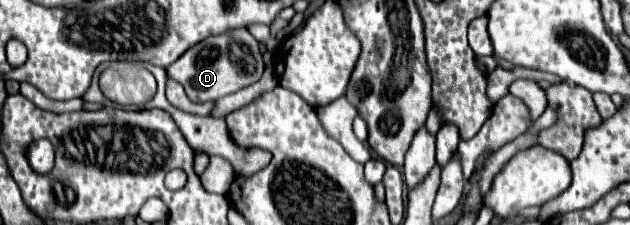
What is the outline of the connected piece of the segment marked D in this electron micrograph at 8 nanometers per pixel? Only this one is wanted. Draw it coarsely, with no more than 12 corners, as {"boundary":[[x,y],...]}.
{"boundary":[[248,30],[192,46],[166,68],[192,102],[260,80],[264,60]]}

